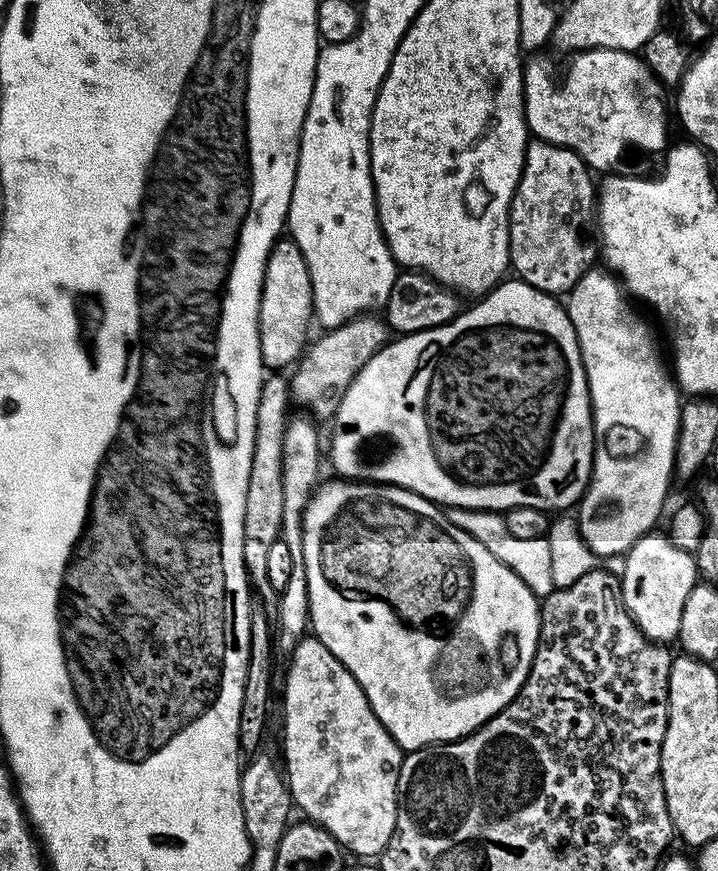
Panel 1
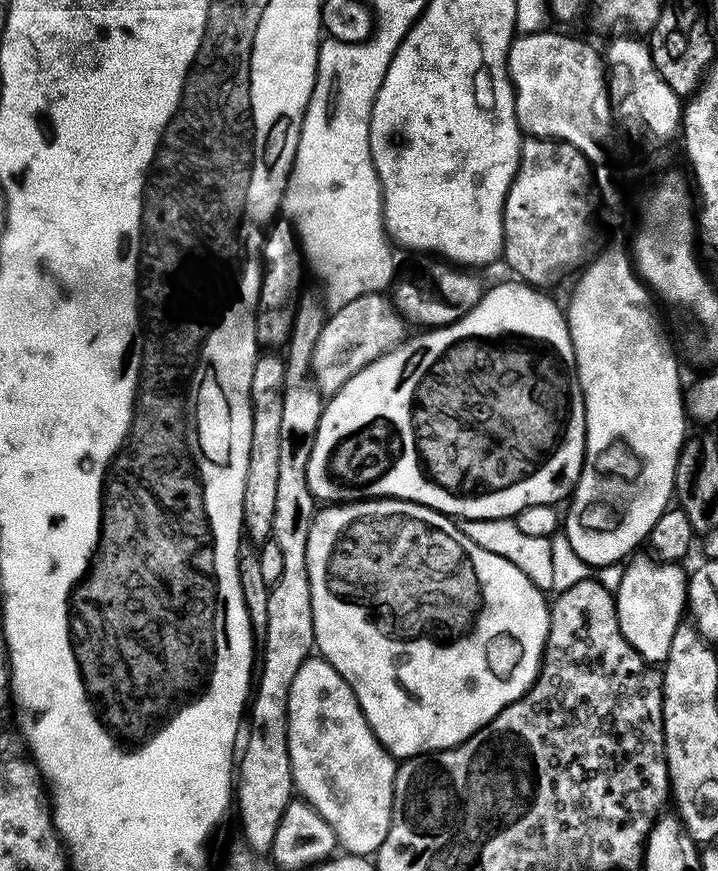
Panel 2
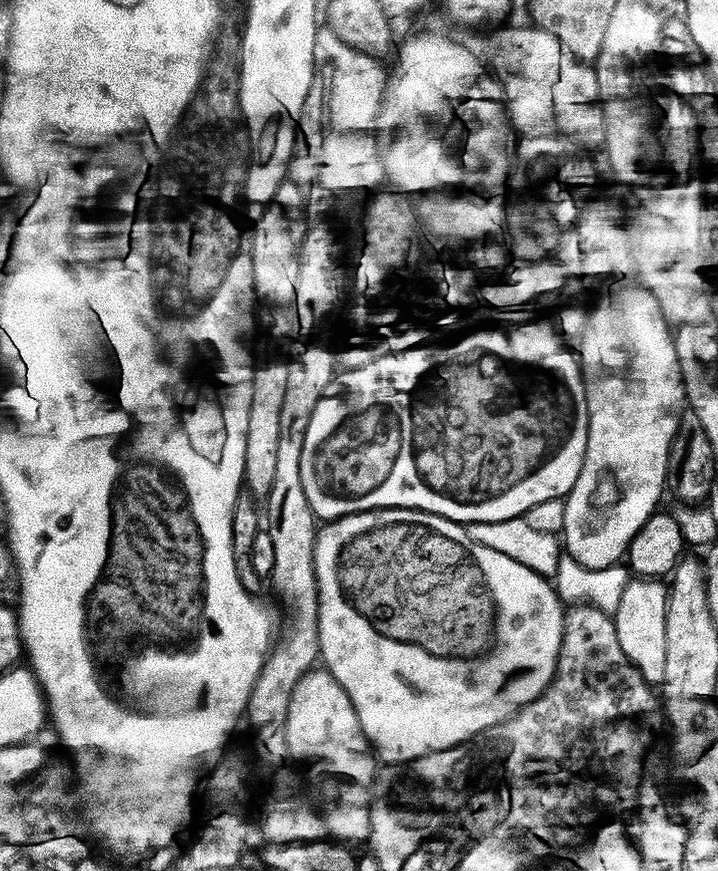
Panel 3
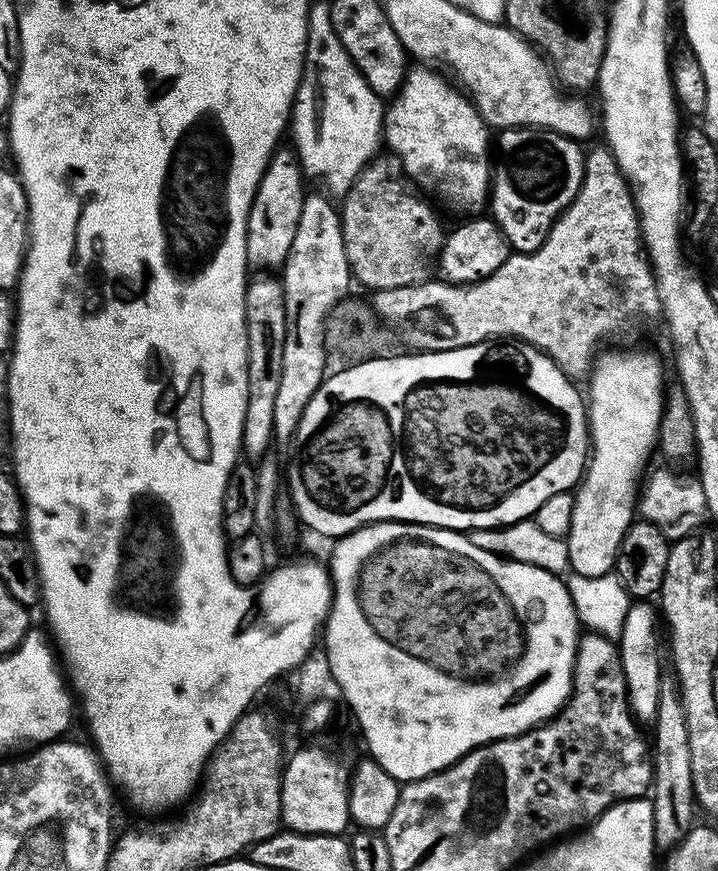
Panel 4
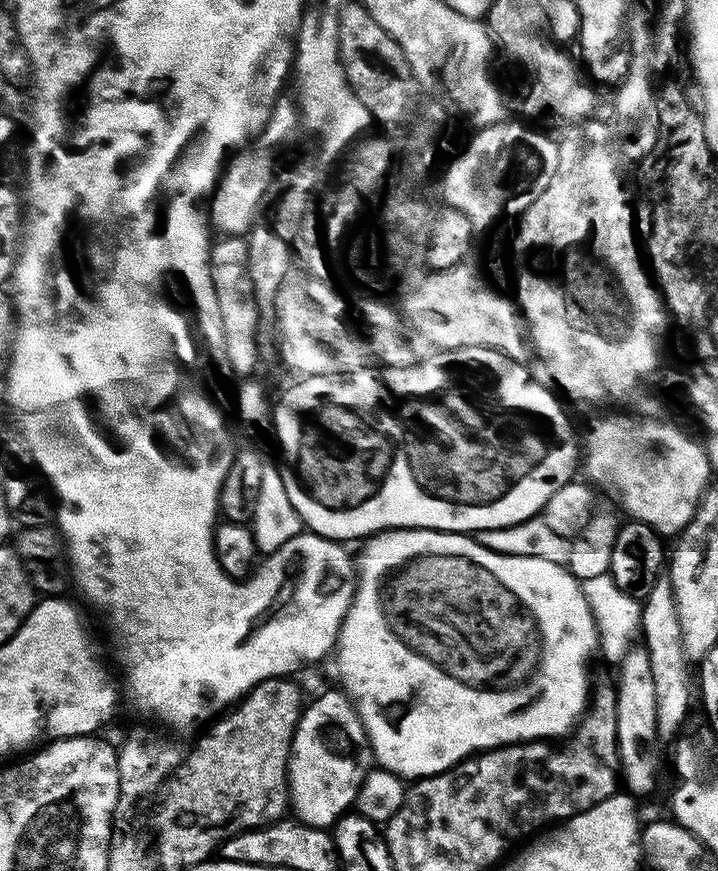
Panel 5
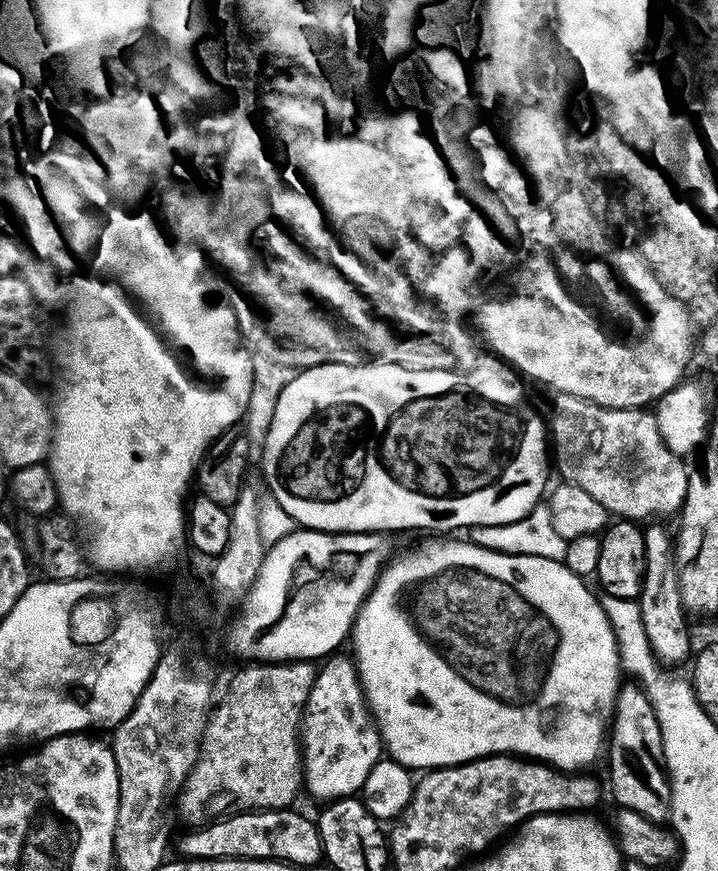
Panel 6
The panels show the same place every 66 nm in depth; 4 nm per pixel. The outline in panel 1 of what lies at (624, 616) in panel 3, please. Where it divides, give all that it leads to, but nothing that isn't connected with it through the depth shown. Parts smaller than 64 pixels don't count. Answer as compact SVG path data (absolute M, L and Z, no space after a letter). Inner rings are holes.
M667 535L643 536L623 557L624 570L619 573L620 589L630 618L642 630L646 639L667 645L679 634L682 612L690 592L698 583L696 557L691 552L674 546Z

